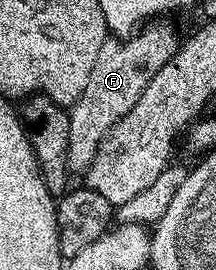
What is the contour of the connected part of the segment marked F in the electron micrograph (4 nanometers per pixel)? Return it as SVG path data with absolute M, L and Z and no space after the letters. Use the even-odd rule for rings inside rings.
M159 20L152 21L130 38L120 40L111 36L101 44L101 52L97 52L97 60L93 60L93 68L89 72L89 80L85 80L81 96L69 107L71 119L67 166L72 173L86 171L101 139L125 112L129 112L129 108L137 102L151 77L179 49L180 39L178 37L175 39L174 32L166 30L161 23Z

